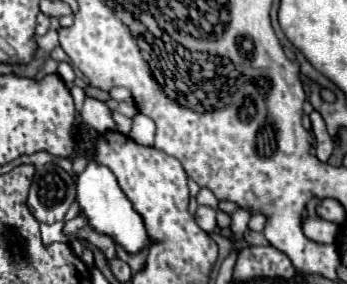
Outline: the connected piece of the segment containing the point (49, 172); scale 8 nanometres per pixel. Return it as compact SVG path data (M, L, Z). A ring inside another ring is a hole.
M49 162L35 172L27 206L37 222L53 224L63 220L73 202L75 180L57 162Z

